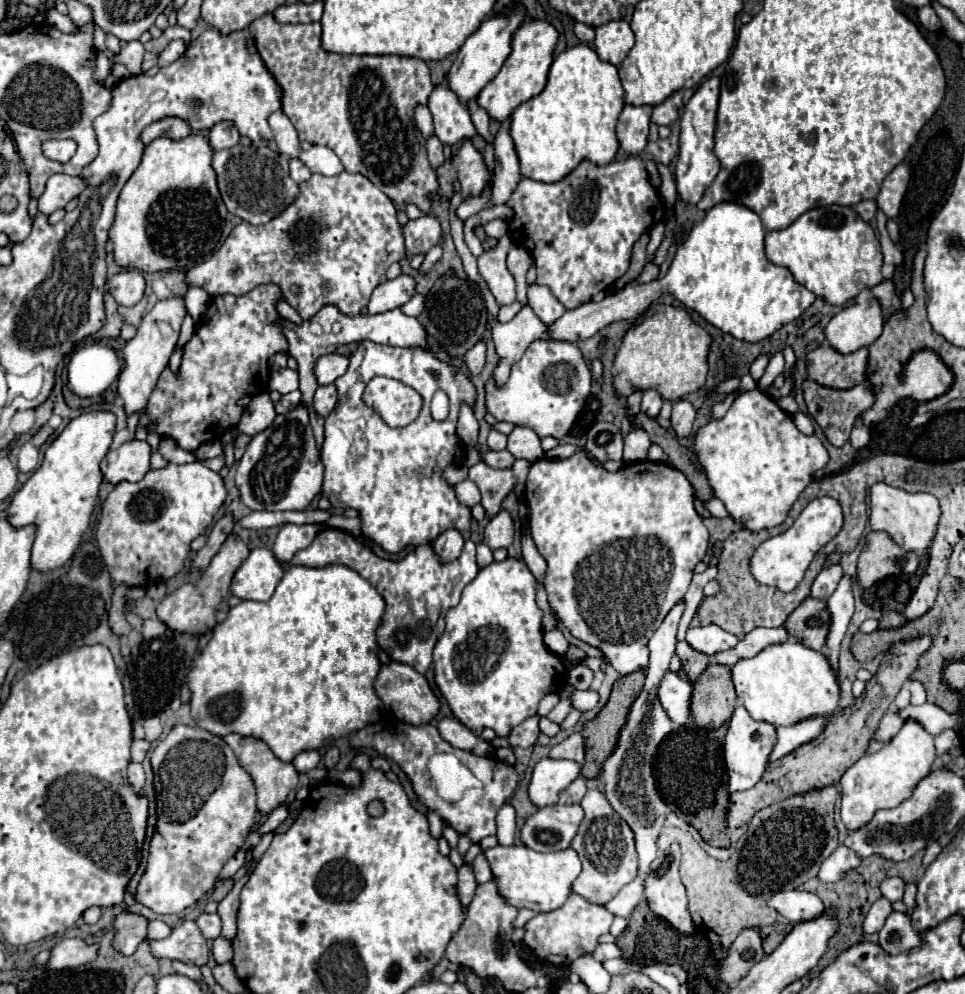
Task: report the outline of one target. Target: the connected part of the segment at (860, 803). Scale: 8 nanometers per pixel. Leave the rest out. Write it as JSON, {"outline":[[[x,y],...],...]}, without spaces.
{"outline":[[[905,720],[899,734],[887,742],[879,752],[867,754],[857,760],[851,768],[847,768],[841,776],[841,820],[847,830],[855,830],[871,820],[873,812],[879,808],[895,808],[903,800],[907,800],[915,788],[915,784],[931,772],[935,762],[935,736],[925,732],[917,720]]]}

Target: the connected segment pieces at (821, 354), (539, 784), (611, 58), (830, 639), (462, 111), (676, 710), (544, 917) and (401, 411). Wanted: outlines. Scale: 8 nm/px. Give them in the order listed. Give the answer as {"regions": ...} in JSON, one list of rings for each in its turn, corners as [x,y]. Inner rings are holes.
{"regions":[[[[825,344],[807,354],[807,374],[823,386],[845,390],[865,382],[867,360],[869,348],[841,354],[833,346]]],[[[543,758],[533,770],[529,782],[529,798],[539,808],[557,804],[557,794],[565,790],[577,776],[581,776],[581,764],[575,760]]],[[[607,22],[597,28],[595,52],[603,62],[619,66],[635,44],[633,32],[627,22]]],[[[843,576],[837,590],[831,594],[831,598],[827,600],[827,608],[831,612],[831,630],[829,630],[829,636],[827,636],[827,642],[825,642],[825,648],[827,648],[827,658],[831,662],[831,666],[837,670],[837,656],[839,656],[839,644],[845,636],[845,630],[847,630],[847,624],[853,616],[853,610],[855,610],[855,600],[853,600],[853,582],[855,578],[851,576]]],[[[435,86],[427,106],[435,120],[435,136],[443,146],[453,146],[477,136],[469,110],[459,104],[457,96],[447,86]]],[[[673,672],[665,674],[659,686],[659,700],[675,728],[681,728],[693,722],[693,712],[689,708],[691,696],[693,696],[693,686],[689,682],[681,680]]],[[[571,894],[561,908],[553,912],[541,912],[525,924],[525,932],[527,932],[525,944],[531,946],[539,956],[559,954],[567,958],[567,964],[571,964],[575,958],[595,952],[595,948],[599,946],[601,934],[609,932],[611,922],[613,922],[613,914],[607,912],[603,906],[591,904],[585,898]],[[547,942],[551,944],[551,952],[547,952]]],[[[377,376],[367,384],[363,400],[379,412],[391,428],[411,424],[419,416],[423,404],[421,396],[413,392],[413,388],[385,376]]]]}

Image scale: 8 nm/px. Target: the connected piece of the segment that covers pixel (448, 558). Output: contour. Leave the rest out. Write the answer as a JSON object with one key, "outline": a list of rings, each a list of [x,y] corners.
{"outline":[[[445,530],[431,546],[433,546],[433,552],[437,554],[437,558],[441,560],[441,564],[449,564],[453,560],[457,560],[457,556],[461,556],[461,550],[463,550],[463,536],[457,532],[457,530]]]}

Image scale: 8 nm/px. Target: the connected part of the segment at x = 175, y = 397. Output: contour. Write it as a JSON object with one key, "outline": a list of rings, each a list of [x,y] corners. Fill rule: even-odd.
{"outline":[[[263,284],[245,296],[215,296],[209,302],[205,316],[201,318],[197,332],[183,346],[183,360],[175,374],[169,366],[161,372],[161,378],[147,404],[147,432],[157,432],[161,438],[173,438],[183,450],[195,452],[209,440],[221,440],[225,432],[233,430],[245,410],[239,406],[241,398],[257,396],[269,388],[269,358],[277,352],[285,352],[289,342],[281,332],[281,316],[275,304],[283,300],[277,284]]]}

